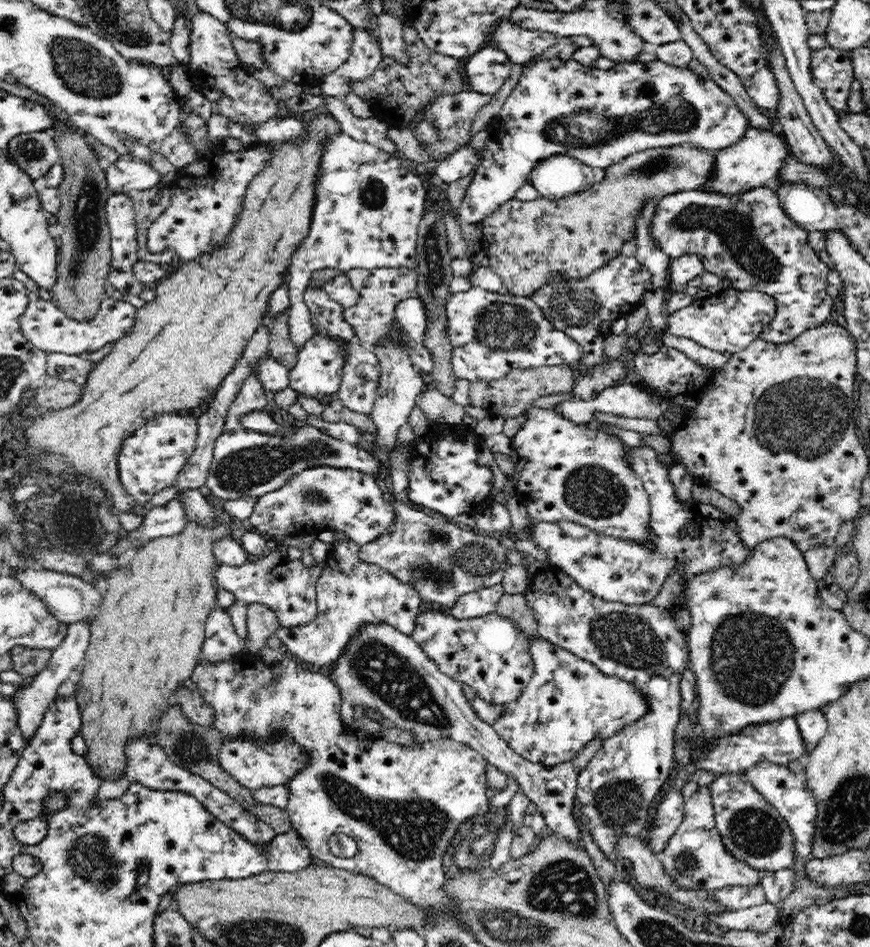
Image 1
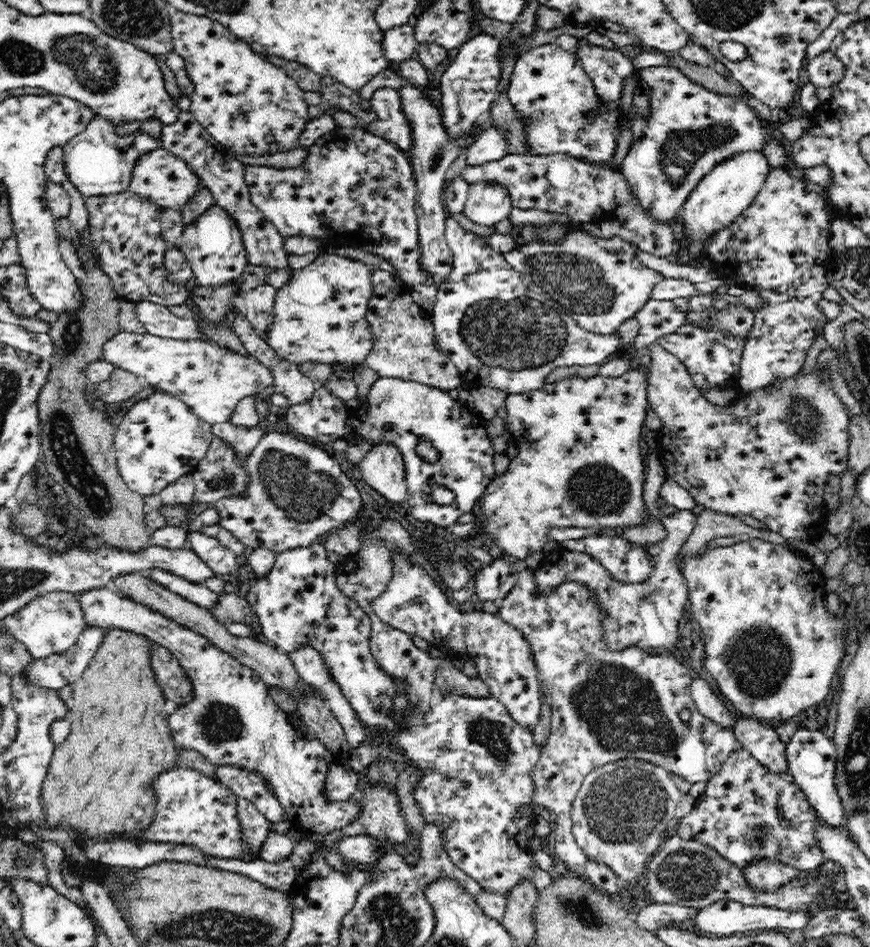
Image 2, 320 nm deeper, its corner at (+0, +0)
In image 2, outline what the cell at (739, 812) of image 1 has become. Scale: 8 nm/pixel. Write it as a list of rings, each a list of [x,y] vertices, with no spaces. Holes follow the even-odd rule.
[[[738,749],[728,755],[720,770],[707,780],[703,797],[689,814],[677,820],[677,834],[686,840],[698,840],[711,846],[732,864],[748,867],[758,860],[779,860],[780,863],[794,867],[801,873],[818,868],[824,861],[824,854],[816,841],[818,813],[806,798],[804,791],[794,782],[789,769],[774,773],[752,756],[748,749]]]

